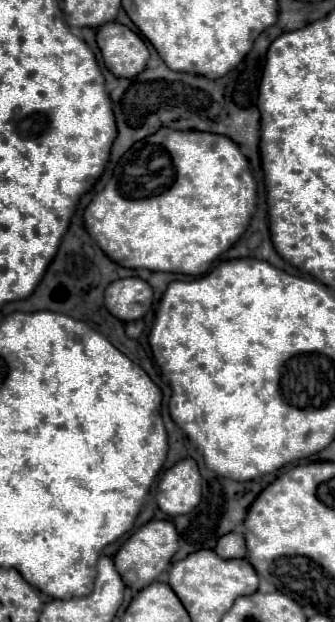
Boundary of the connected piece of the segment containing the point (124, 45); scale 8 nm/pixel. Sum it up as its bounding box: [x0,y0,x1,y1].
[97,21,149,77]

